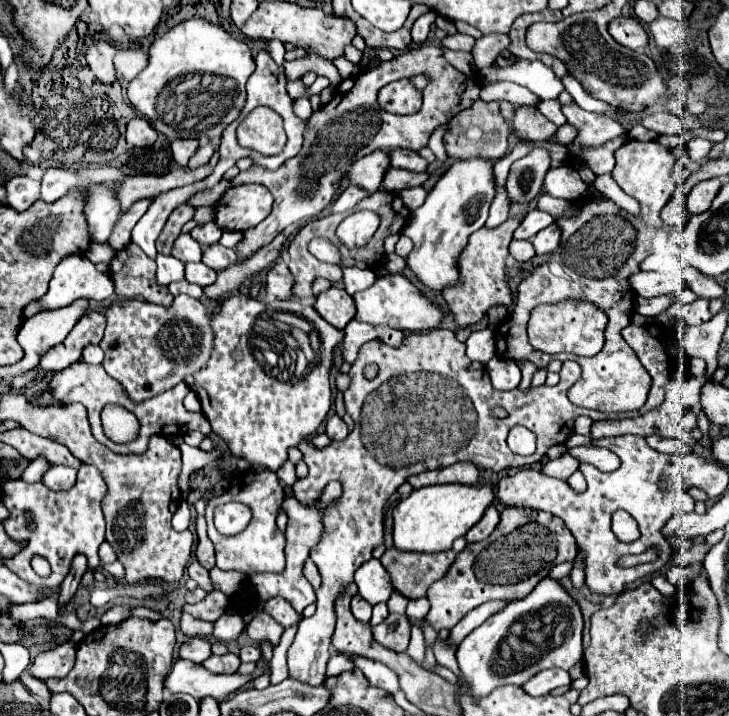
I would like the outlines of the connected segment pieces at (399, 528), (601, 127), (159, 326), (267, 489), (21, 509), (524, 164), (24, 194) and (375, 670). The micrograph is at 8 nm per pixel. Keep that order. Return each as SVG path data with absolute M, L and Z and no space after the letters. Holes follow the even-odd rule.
M437 484L413 490L407 498L399 500L393 510L393 540L403 552L443 552L449 550L453 540L465 536L475 526L487 506L495 500L493 484L479 486L467 484Z
M575 102L563 106L563 114L569 124L579 128L579 136L573 140L573 148L601 146L615 136L623 136L625 130L619 122L605 114L595 114L579 108Z
M177 296L171 308L163 308L151 302L125 300L107 308L105 316L107 316L107 328L101 340L101 348L105 350L103 368L111 378L123 384L123 388L135 402L161 394L163 390L171 390L171 386L177 386L179 382L183 382L187 374L201 370L209 358L213 334L209 326L207 308L199 300L193 300L189 296Z
M243 472L243 474L231 476L229 488L227 488L225 494L215 496L207 502L207 510L205 510L207 536L215 546L217 566L221 570L239 570L239 572L245 572L247 576L255 574L255 572L279 572L279 570L283 570L285 536L275 526L275 518L279 514L279 508L281 508L283 500L285 500L285 490L279 484L277 474L271 474L271 472ZM225 502L241 502L241 504L247 504L251 508L253 518L251 518L249 526L237 536L223 536L213 526L213 510L215 510L217 504L225 504Z
M83 464L79 468L75 486L67 492L53 492L53 490L45 488L43 484L27 484L23 480L9 480L3 488L5 488L5 498L1 498L1 500L5 500L7 510L11 510L11 518L7 518L7 522L3 522L5 530L7 530L7 534L11 534L11 538L29 542L27 550L23 550L23 554L19 554L19 558L11 558L11 562L5 562L5 564L13 572L17 572L19 578L23 578L35 586L41 586L41 588L51 588L51 586L59 586L63 582L63 578L69 574L73 556L85 554L89 558L89 570L85 572L81 584L83 586L93 584L93 570L99 566L97 550L99 550L99 544L105 540L101 498L103 498L103 494L107 494L107 486L105 486L105 480L99 474L99 470L95 470L95 466ZM27 512L33 516L35 528L31 528L27 524L27 516L25 516ZM33 556L43 556L49 562L51 576L39 578L35 574L35 570L29 566Z
M541 148L531 150L521 160L515 160L507 178L507 192L511 202L527 204L543 188L543 178L549 170L549 154Z
M15 176L5 182L9 206L15 210L27 210L39 200L39 182L29 176Z
M347 654L349 660L355 664L355 668L359 668L365 678L369 680L371 686L383 688L387 690L393 698L397 698L397 672L393 668L389 668L383 662L371 660L371 658L363 658L363 656L355 656L355 654Z

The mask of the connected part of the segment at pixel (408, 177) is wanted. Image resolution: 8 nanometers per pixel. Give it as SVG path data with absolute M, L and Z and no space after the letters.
M389 168L385 180L383 180L383 186L385 190L389 192L399 192L407 186L423 186L425 180L429 178L427 172L409 172L409 170L399 170L399 168Z

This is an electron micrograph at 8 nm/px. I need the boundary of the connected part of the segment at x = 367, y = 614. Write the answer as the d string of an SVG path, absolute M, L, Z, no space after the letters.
M357 596L355 600L351 600L351 612L357 620L361 622L369 622L371 618L371 604L367 600L363 600L361 596Z

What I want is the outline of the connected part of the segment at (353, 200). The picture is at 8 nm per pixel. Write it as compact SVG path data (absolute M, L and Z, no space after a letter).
M351 184L351 186L333 202L333 212L347 212L347 210L353 210L355 204L357 204L357 200L359 200L357 194L361 194L361 200L367 198L367 196L371 196L365 188Z

